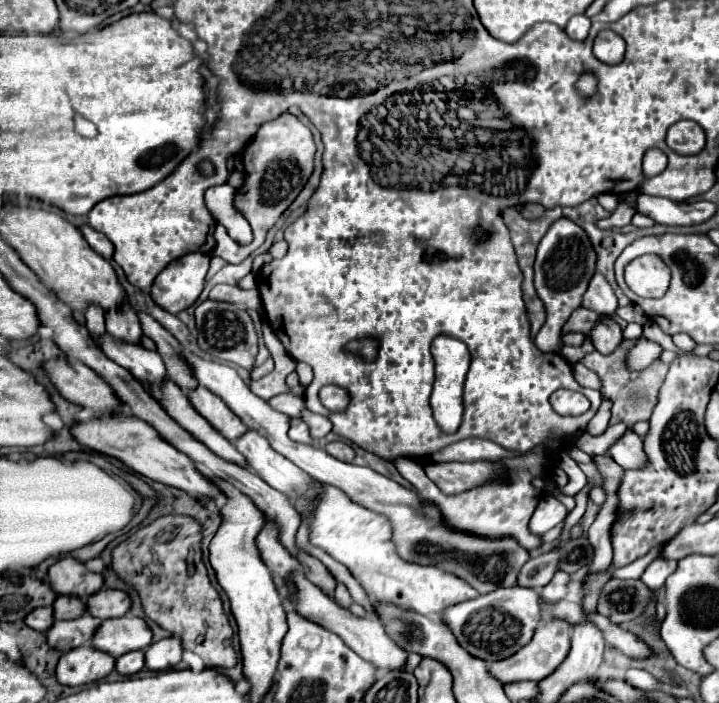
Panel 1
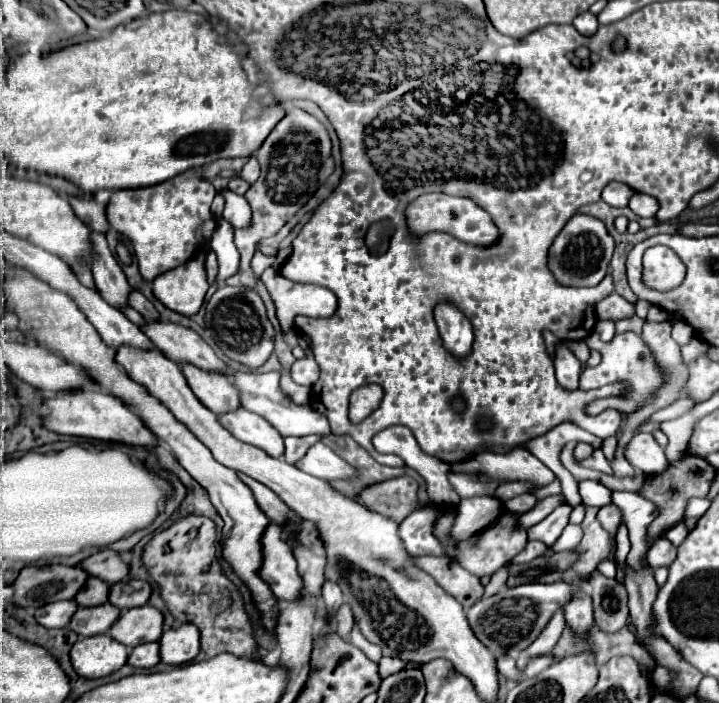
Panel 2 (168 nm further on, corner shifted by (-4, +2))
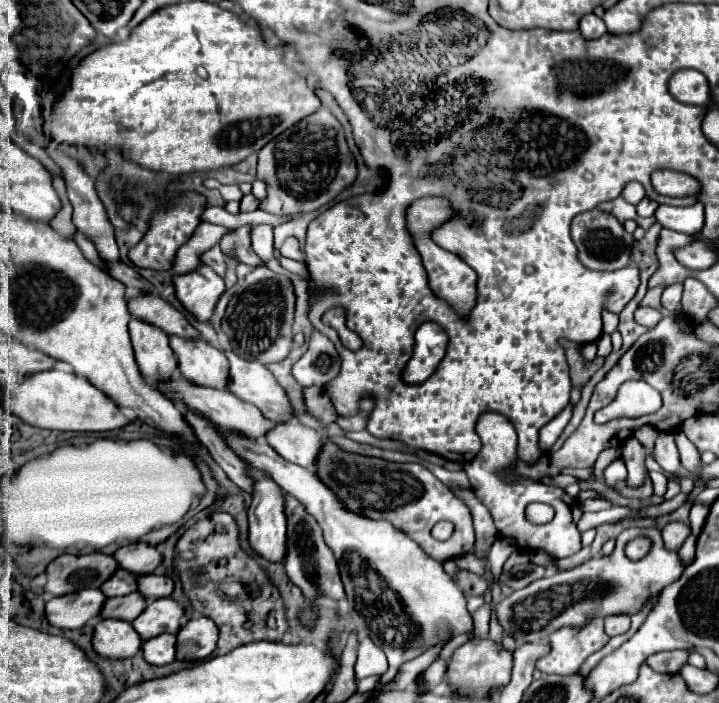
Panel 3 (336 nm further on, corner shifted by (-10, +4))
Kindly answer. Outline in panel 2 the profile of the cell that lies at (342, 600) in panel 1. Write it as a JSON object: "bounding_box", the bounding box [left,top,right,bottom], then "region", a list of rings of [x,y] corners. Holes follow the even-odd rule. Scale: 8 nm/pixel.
{"bounding_box":[336,605,354,639],"region":[[[342,605],[340,611],[336,613],[336,633],[342,637],[342,639],[348,639],[350,631],[354,627],[354,617],[352,617],[352,611],[348,605]]]}

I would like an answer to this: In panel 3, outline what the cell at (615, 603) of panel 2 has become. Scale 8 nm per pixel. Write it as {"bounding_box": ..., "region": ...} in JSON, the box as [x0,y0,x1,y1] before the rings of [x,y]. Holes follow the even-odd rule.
{"bounding_box":[604,613,630,637],"region":[[[620,613],[620,615],[608,615],[604,617],[604,629],[610,637],[626,633],[630,629],[630,615]]]}

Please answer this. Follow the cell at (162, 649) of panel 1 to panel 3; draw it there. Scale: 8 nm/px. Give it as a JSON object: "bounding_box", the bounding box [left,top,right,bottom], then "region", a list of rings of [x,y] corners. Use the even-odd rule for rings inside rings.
{"bounding_box":[176,619,218,661],"region":[[[190,619],[176,633],[176,659],[178,661],[202,661],[216,649],[218,629],[212,619]]]}

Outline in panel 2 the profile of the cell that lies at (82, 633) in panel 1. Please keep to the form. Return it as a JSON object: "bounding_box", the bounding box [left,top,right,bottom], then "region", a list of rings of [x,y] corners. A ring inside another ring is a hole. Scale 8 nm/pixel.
{"bounding_box":[70,603,120,637],"region":[[[104,603],[98,607],[80,607],[70,621],[70,629],[76,631],[80,637],[92,637],[100,633],[108,633],[108,627],[116,623],[120,617],[120,609],[112,603]]]}

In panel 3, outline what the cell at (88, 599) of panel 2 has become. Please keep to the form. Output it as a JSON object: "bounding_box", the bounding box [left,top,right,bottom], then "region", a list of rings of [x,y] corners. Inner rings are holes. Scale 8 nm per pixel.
{"bounding_box":[100,569,136,597],"region":[[[118,569],[108,581],[104,581],[104,585],[100,585],[100,591],[106,597],[120,597],[120,595],[128,595],[136,591],[136,575],[128,573],[126,569]]]}

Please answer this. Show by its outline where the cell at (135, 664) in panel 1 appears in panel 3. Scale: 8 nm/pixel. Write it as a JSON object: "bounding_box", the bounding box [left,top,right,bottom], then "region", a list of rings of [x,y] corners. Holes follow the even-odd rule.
{"bounding_box":[142,635,176,665],"region":[[[158,635],[158,637],[152,637],[148,641],[142,643],[142,655],[144,655],[144,661],[148,661],[150,665],[168,665],[174,661],[174,645],[176,645],[176,635]]]}

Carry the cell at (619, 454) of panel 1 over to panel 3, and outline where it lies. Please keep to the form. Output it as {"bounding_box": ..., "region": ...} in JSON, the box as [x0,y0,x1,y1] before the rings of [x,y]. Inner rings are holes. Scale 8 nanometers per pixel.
{"bounding_box":[652,431,682,473],"region":[[[660,431],[658,433],[652,457],[656,459],[656,463],[664,471],[670,471],[670,473],[680,473],[682,471],[678,449],[676,449],[676,443],[674,443],[674,437],[672,437],[670,431]]]}

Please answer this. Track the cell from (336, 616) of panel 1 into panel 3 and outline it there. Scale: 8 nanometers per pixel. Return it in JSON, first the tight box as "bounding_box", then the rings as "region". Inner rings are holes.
{"bounding_box":[248,467,288,565],"region":[[[248,467],[248,471],[256,479],[252,505],[248,509],[248,543],[250,543],[252,551],[256,551],[262,559],[282,565],[286,561],[286,553],[288,553],[288,547],[286,547],[286,515],[284,515],[282,491],[264,473],[260,473],[252,467]]]}

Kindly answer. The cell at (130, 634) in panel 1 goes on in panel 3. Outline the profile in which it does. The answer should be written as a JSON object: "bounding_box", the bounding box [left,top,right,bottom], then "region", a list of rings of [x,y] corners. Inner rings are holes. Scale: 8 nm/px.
{"bounding_box":[132,597,184,641],"region":[[[162,597],[148,601],[148,607],[132,621],[132,627],[146,641],[162,633],[176,633],[180,629],[182,615],[184,609],[172,597]]]}

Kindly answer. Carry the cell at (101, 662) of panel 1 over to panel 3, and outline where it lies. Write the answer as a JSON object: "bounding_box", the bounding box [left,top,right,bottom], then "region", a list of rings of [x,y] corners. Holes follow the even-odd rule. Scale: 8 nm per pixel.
{"bounding_box":[92,621,142,659],"region":[[[98,621],[92,635],[94,651],[104,659],[128,659],[140,651],[142,639],[128,621]]]}

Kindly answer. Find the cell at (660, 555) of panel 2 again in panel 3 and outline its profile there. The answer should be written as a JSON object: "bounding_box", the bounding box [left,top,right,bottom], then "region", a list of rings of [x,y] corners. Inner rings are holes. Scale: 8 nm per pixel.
{"bounding_box":[662,523,690,551],"region":[[[668,523],[662,529],[662,539],[664,539],[664,547],[670,551],[678,551],[684,543],[684,539],[688,537],[690,529],[684,523]]]}

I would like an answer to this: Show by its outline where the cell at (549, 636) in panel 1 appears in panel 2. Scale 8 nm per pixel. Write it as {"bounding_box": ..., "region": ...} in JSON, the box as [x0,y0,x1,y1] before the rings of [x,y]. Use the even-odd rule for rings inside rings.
{"bounding_box":[524,655,554,677],"region":[[[546,655],[544,659],[542,659],[542,657],[540,657],[540,659],[534,659],[534,661],[526,667],[526,671],[524,671],[524,673],[526,673],[526,677],[534,677],[534,675],[538,675],[538,673],[540,673],[540,671],[544,671],[546,667],[550,667],[550,665],[552,665],[552,661],[554,661],[554,659],[552,659],[552,655]]]}

